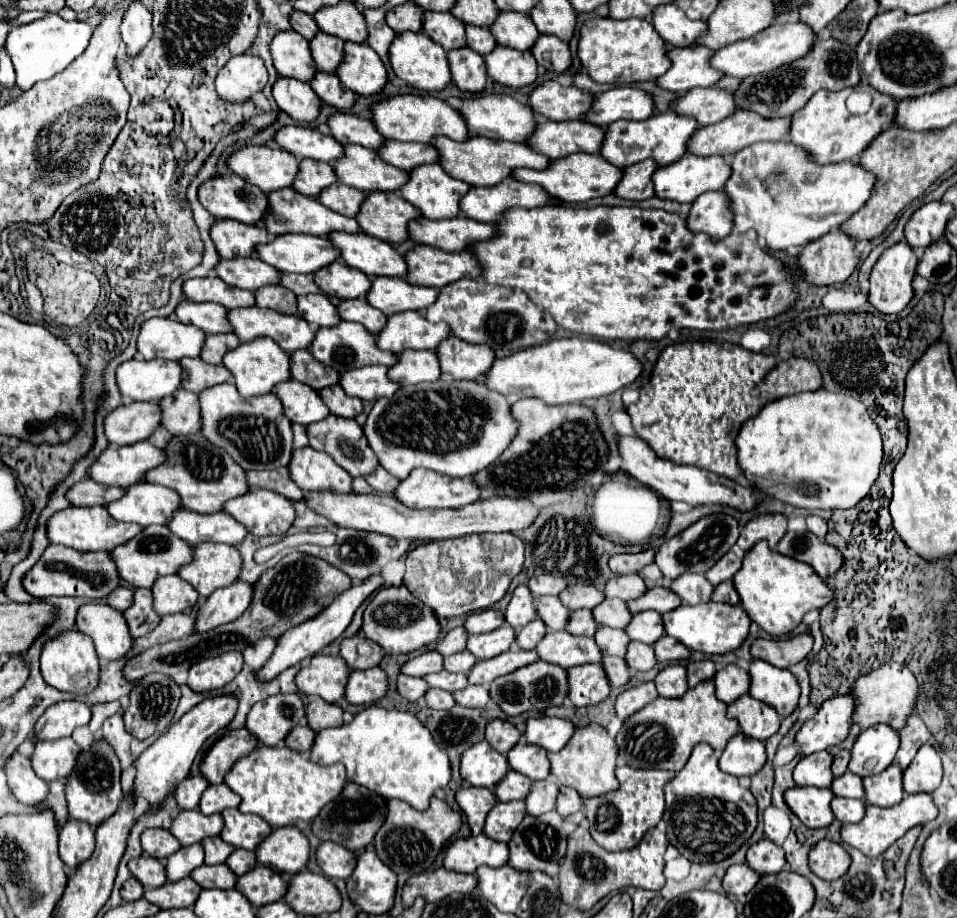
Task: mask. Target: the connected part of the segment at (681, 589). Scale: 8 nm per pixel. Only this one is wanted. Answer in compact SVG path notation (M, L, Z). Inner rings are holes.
M681 574L681 578L675 578L671 582L671 590L685 602L685 604L701 604L709 602L709 596L713 592L713 586L703 574Z

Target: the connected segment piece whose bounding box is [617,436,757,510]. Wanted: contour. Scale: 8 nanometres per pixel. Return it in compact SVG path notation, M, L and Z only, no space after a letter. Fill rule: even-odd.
M617 436L617 446L621 454L621 470L625 470L629 476L633 476L637 482L649 486L653 492L667 500L683 500L689 506L699 506L699 504L727 504L737 510L751 510L757 500L753 498L753 488L747 484L741 484L737 480L729 480L725 476L713 474L703 468L693 468L693 466L683 466L675 464L671 460L661 460L651 446L641 440L639 436Z

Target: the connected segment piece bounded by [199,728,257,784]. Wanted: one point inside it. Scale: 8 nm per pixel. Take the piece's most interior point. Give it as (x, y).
(236, 743)

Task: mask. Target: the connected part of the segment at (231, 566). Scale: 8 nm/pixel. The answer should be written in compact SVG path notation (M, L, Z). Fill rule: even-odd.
M203 542L193 548L193 560L179 568L179 576L189 582L203 598L221 586L237 580L241 556L229 544Z

